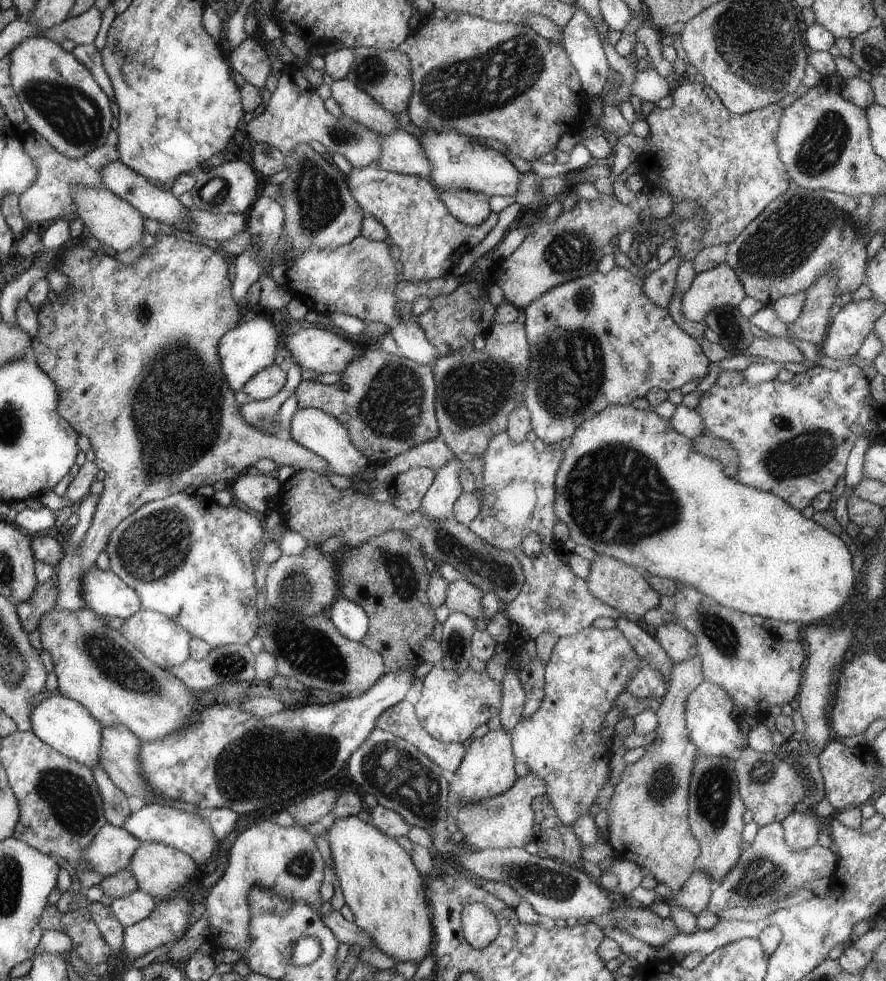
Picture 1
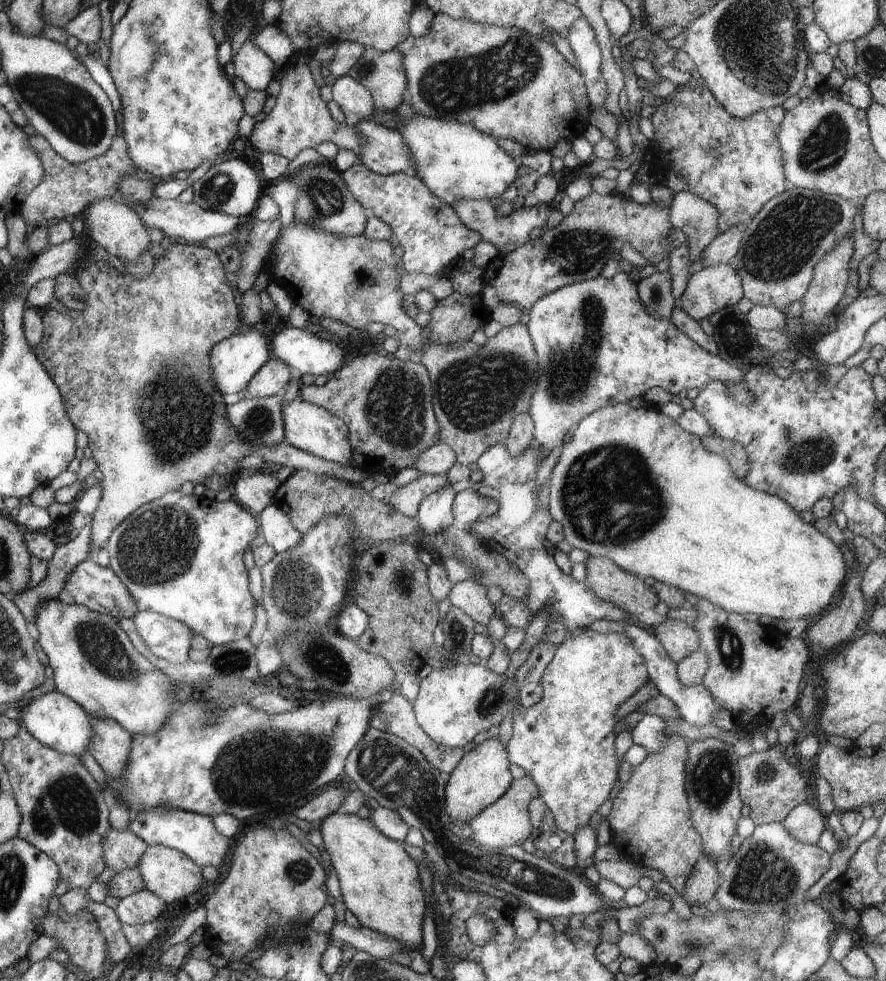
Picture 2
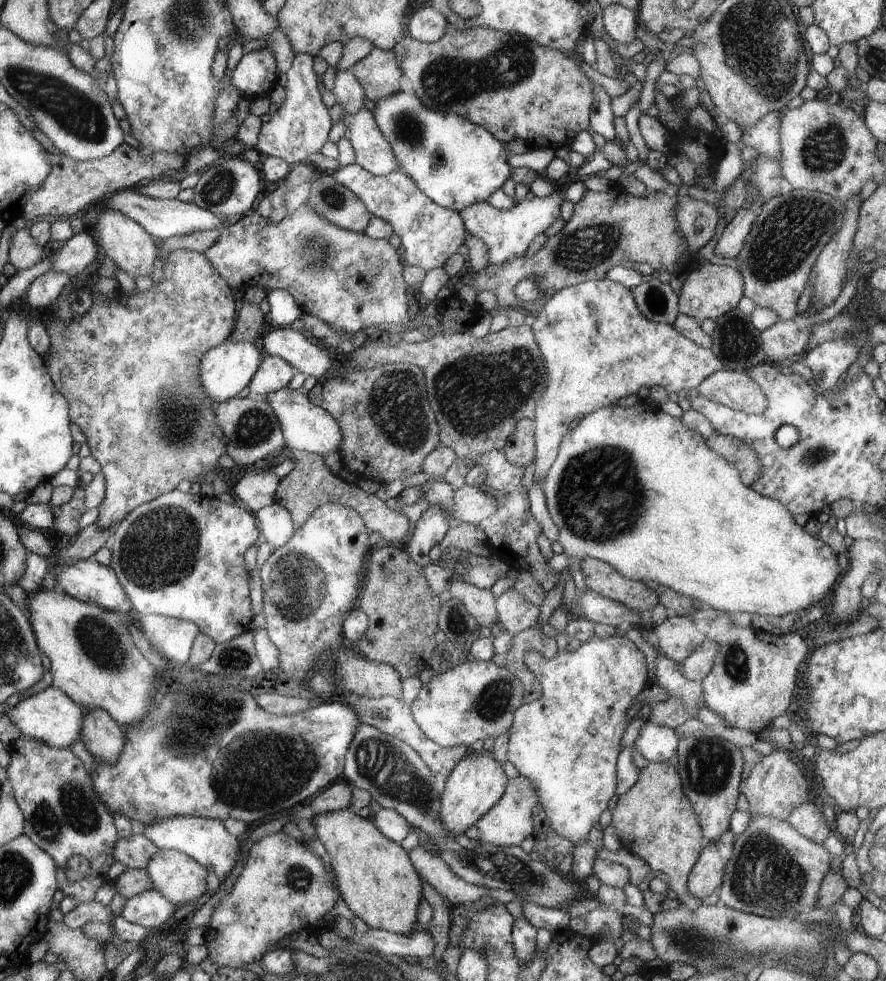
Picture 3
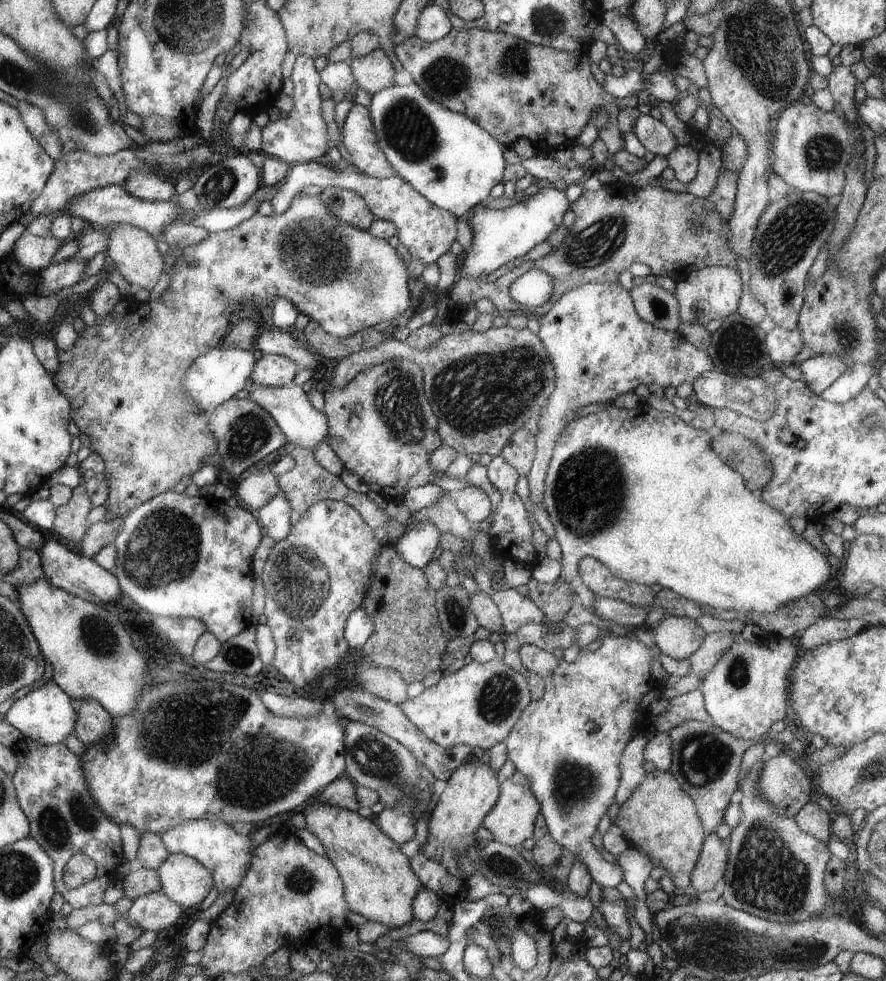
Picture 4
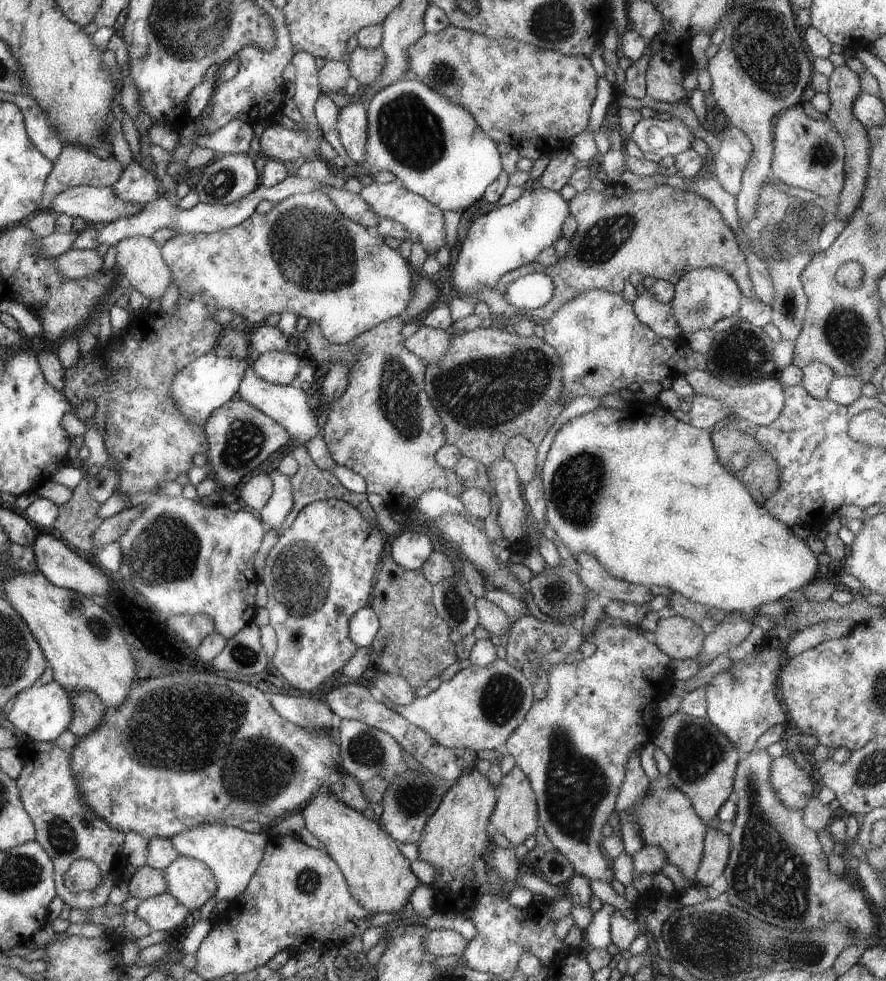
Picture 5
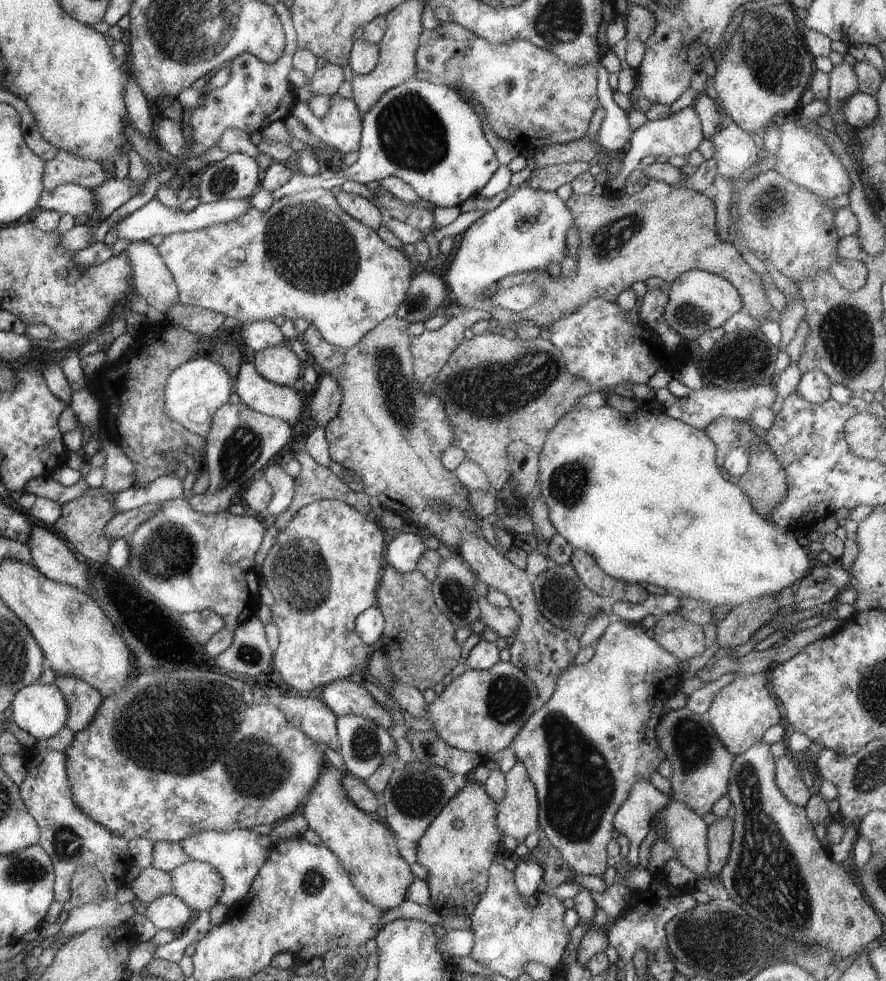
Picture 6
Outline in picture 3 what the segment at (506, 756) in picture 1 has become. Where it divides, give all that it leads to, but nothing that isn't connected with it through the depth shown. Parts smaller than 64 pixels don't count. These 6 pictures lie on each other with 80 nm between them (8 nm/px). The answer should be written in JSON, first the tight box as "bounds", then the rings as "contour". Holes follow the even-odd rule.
{"bounds":[440,751,509,836],"contour":[[[469,751],[452,770],[445,780],[446,788],[440,798],[442,804],[440,820],[450,836],[465,834],[466,830],[475,826],[476,822],[500,800],[509,780],[503,765],[492,756],[491,752],[486,754],[485,751],[482,753]]]}

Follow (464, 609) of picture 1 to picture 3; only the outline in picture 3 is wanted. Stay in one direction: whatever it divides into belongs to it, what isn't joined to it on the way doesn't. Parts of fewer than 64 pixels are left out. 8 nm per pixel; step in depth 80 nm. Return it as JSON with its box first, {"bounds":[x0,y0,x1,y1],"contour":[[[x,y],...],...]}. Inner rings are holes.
{"bounds":[449,579,498,628],"contour":[[[454,579],[449,591],[481,627],[491,628],[498,623],[496,597],[488,589]]]}

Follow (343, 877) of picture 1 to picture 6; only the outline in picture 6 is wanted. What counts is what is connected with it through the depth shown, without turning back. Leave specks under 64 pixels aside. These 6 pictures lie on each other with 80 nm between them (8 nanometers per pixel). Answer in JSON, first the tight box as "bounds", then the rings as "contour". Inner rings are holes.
{"bounds":[302,755,415,912],"contour":[[[329,755],[318,782],[308,793],[302,814],[308,821],[309,828],[343,861],[355,887],[372,904],[379,905],[387,912],[404,902],[407,888],[414,882],[415,876],[410,865],[398,854],[396,838],[376,838],[394,836],[394,832],[389,826],[384,826],[382,822],[366,814],[366,811],[348,796],[347,789],[343,787],[344,773],[341,764]]]}

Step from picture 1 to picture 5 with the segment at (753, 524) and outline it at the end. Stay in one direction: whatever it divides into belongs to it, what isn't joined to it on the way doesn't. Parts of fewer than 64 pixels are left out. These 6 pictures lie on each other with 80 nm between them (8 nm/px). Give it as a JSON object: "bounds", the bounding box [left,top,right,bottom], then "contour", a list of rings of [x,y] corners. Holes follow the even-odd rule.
{"bounds":[541,399,824,613],"contour":[[[639,399],[622,411],[598,406],[597,409],[572,418],[563,424],[554,436],[544,466],[542,466],[541,478],[547,500],[547,522],[550,523],[558,538],[571,550],[571,561],[567,561],[566,564],[574,568],[575,556],[581,552],[587,552],[614,578],[639,585],[663,586],[695,603],[722,608],[727,613],[750,613],[758,610],[760,606],[774,602],[789,592],[800,590],[810,581],[821,576],[824,569],[817,562],[817,556],[810,550],[807,543],[796,537],[791,528],[767,513],[765,508],[752,498],[750,491],[737,474],[731,474],[728,467],[720,464],[711,439],[713,430],[714,428],[704,430],[693,427],[691,424],[679,421],[672,411],[659,402],[648,403]]]}

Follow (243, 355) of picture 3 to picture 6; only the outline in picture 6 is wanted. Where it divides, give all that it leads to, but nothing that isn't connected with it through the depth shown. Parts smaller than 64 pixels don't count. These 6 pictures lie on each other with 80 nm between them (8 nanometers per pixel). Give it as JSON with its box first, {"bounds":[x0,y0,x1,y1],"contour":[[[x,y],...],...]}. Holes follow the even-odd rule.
{"bounds":[165,357,234,440],"contour":[[[198,357],[181,364],[171,372],[165,390],[166,414],[172,420],[183,424],[184,428],[207,440],[215,412],[224,403],[228,403],[228,398],[233,392],[234,380],[230,373],[222,365],[212,362],[210,358]]]}

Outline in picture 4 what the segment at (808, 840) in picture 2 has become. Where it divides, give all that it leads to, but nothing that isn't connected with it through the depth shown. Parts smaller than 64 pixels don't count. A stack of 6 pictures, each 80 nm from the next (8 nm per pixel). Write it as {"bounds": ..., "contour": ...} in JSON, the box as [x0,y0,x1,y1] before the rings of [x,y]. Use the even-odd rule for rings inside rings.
{"bounds":[794,802,832,843],"contour":[[[809,802],[794,816],[798,828],[820,842],[827,843],[831,835],[832,812],[822,810],[818,803]]]}

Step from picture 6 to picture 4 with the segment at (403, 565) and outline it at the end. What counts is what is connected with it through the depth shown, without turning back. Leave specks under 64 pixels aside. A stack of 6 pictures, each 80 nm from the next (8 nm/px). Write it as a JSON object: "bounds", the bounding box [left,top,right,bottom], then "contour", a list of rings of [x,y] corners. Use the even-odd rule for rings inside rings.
{"bounds":[393,520,443,569],"contour":[[[428,520],[413,523],[393,544],[402,560],[413,568],[422,569],[439,553],[439,538],[443,533]]]}

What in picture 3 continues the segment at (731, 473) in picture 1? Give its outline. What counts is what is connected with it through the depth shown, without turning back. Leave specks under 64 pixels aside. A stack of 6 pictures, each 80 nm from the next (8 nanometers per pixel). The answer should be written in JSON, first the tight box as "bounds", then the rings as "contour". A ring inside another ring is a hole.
{"bounds":[706,433,760,487],"contour":[[[714,433],[706,439],[706,444],[716,455],[735,466],[744,485],[752,487],[752,482],[760,478],[760,460],[756,452],[742,440]]]}

